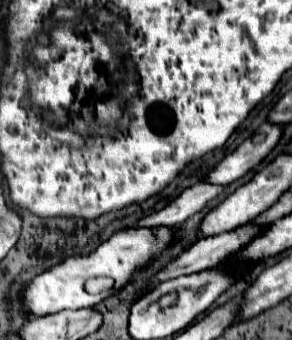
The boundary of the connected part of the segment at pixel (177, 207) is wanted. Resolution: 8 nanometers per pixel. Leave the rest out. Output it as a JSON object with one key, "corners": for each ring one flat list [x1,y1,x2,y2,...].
{"corners":[[209,182,185,188,167,208,163,208,157,214,151,214,143,218,137,226,171,226,171,224,183,224,193,214,201,212,207,202,221,196,225,186,215,186]]}

